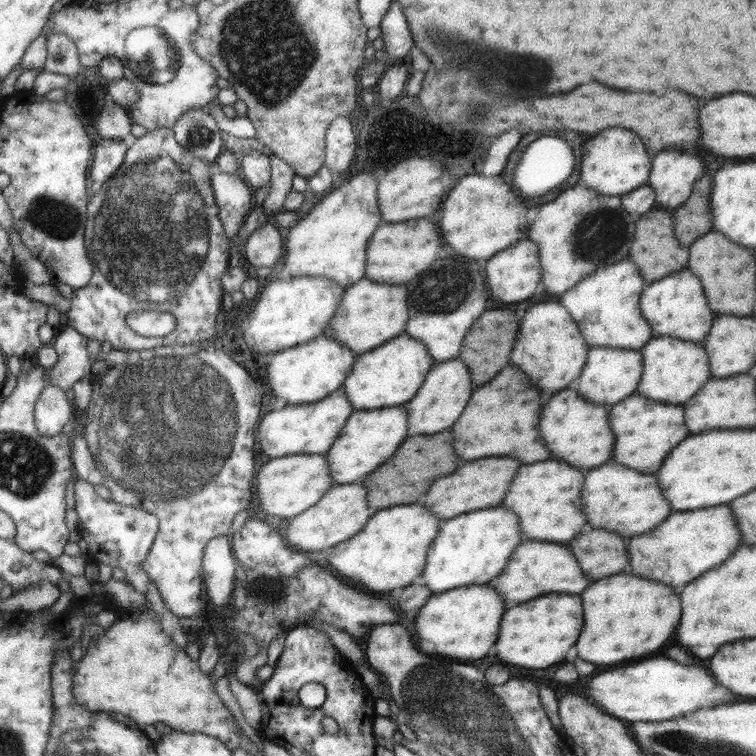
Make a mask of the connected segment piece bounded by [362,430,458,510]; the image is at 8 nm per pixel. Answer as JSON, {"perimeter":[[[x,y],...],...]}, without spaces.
{"perimeter":[[[450,430],[438,432],[434,436],[408,436],[398,447],[396,454],[362,481],[368,488],[368,506],[380,510],[380,508],[388,508],[388,506],[412,504],[422,494],[426,494],[430,484],[438,476],[448,476],[456,468],[458,468],[458,458],[454,456]]]}

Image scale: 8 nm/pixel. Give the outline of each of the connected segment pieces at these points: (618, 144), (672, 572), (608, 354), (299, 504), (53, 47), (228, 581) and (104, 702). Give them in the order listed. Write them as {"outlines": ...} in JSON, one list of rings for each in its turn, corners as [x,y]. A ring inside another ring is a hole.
{"outlines":[[[[606,128],[584,144],[582,176],[580,180],[588,188],[598,190],[602,196],[622,196],[647,184],[652,171],[653,155],[646,152],[642,140],[626,128]]],[[[729,504],[694,512],[673,511],[654,530],[628,540],[628,570],[644,578],[664,582],[680,594],[688,582],[722,564],[742,544],[738,522],[734,522],[736,518]]],[[[592,346],[588,349],[586,364],[573,387],[576,388],[579,396],[590,403],[612,406],[636,393],[643,370],[644,362],[638,350]]],[[[294,454],[271,458],[260,467],[255,478],[255,496],[252,502],[262,506],[266,514],[280,518],[294,518],[316,504],[336,484],[330,476],[327,454]]],[[[52,33],[47,38],[48,58],[43,71],[63,74],[74,78],[81,70],[76,43],[62,33]]],[[[222,534],[208,541],[203,555],[202,576],[212,604],[224,606],[234,590],[236,558],[229,536]]],[[[134,610],[132,614],[120,616],[100,636],[98,642],[90,644],[80,662],[74,664],[72,692],[80,706],[92,712],[122,712],[130,716],[138,724],[156,724],[164,722],[172,730],[182,733],[202,732],[210,737],[218,738],[230,751],[239,748],[240,726],[228,707],[216,694],[212,678],[200,670],[199,663],[188,656],[184,648],[162,630],[160,623],[154,621],[148,612]]]]}

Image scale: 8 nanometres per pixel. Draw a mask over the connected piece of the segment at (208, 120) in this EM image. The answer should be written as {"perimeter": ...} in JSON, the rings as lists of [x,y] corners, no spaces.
{"perimeter":[[[192,108],[184,112],[172,129],[176,141],[184,149],[213,165],[225,150],[222,130],[218,127],[216,119],[201,108]]]}

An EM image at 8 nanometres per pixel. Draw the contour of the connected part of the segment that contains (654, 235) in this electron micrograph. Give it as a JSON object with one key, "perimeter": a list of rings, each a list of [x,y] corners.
{"perimeter":[[[656,207],[637,219],[629,260],[637,266],[646,284],[657,282],[670,274],[686,269],[689,256],[689,247],[683,247],[676,238],[673,215],[666,209]]]}

